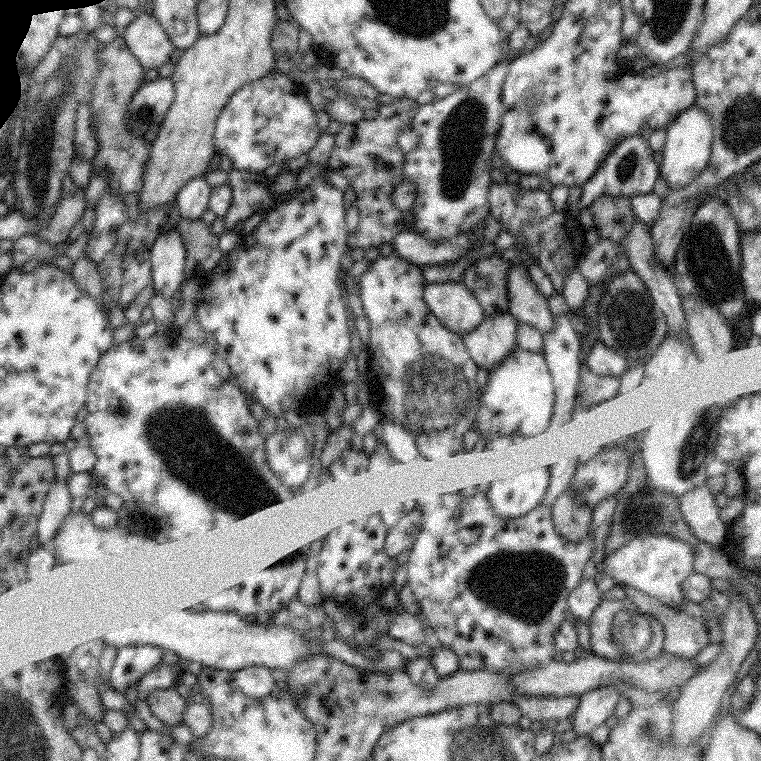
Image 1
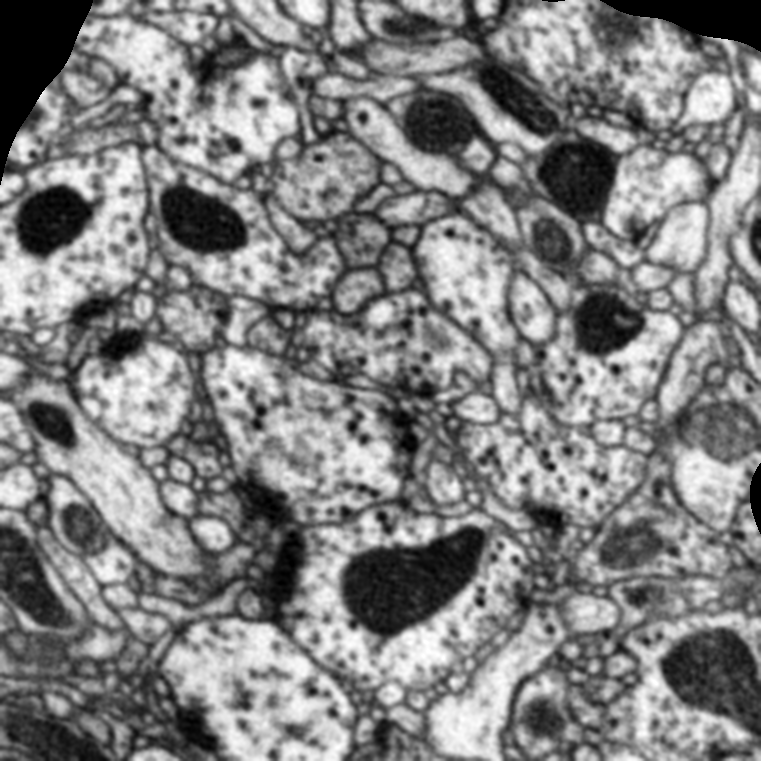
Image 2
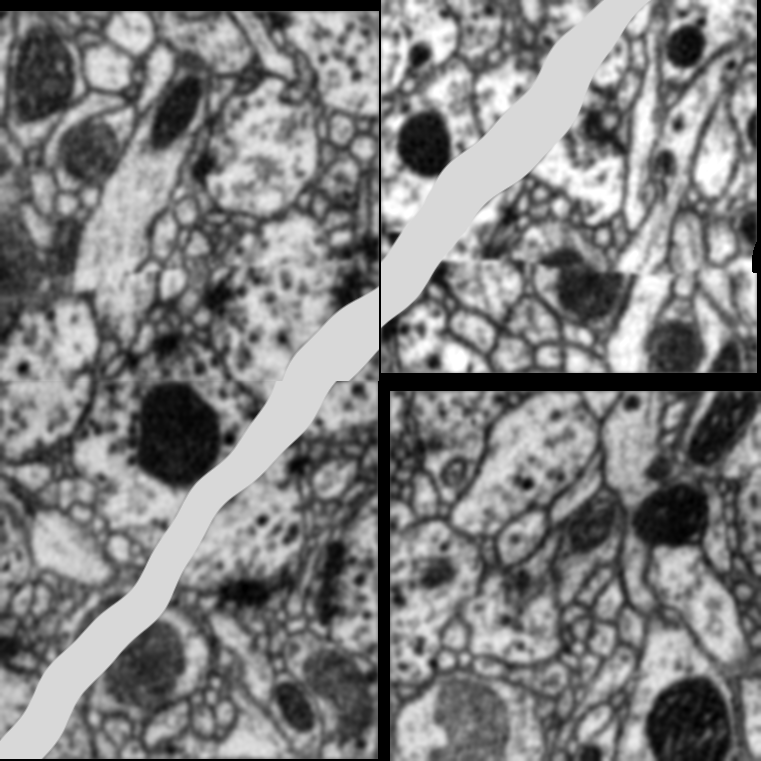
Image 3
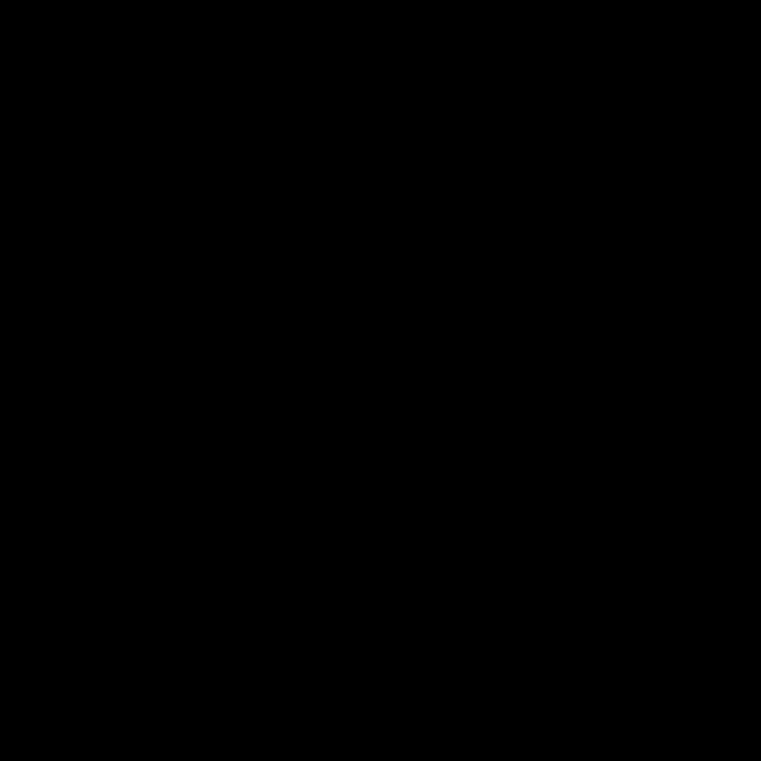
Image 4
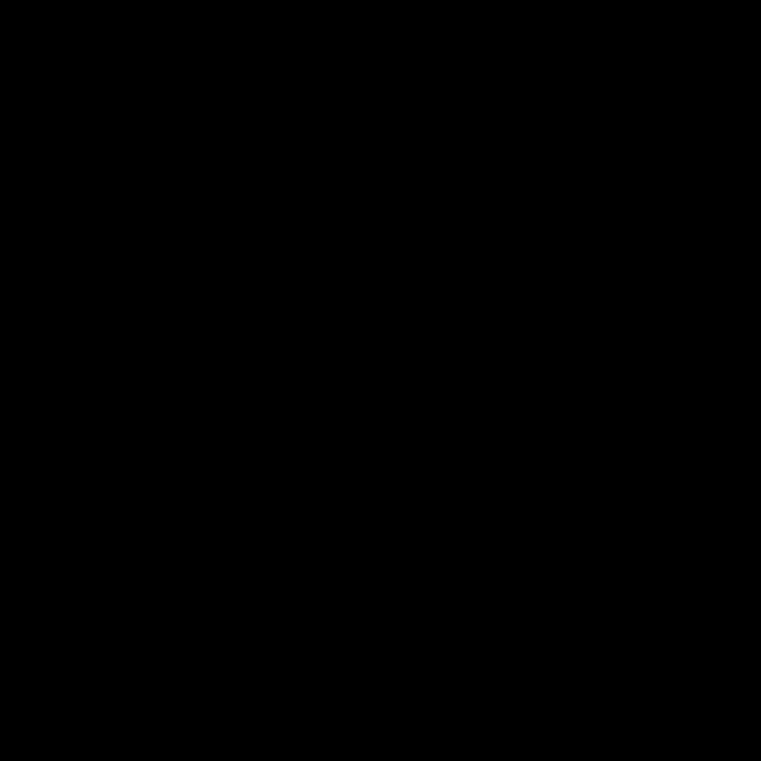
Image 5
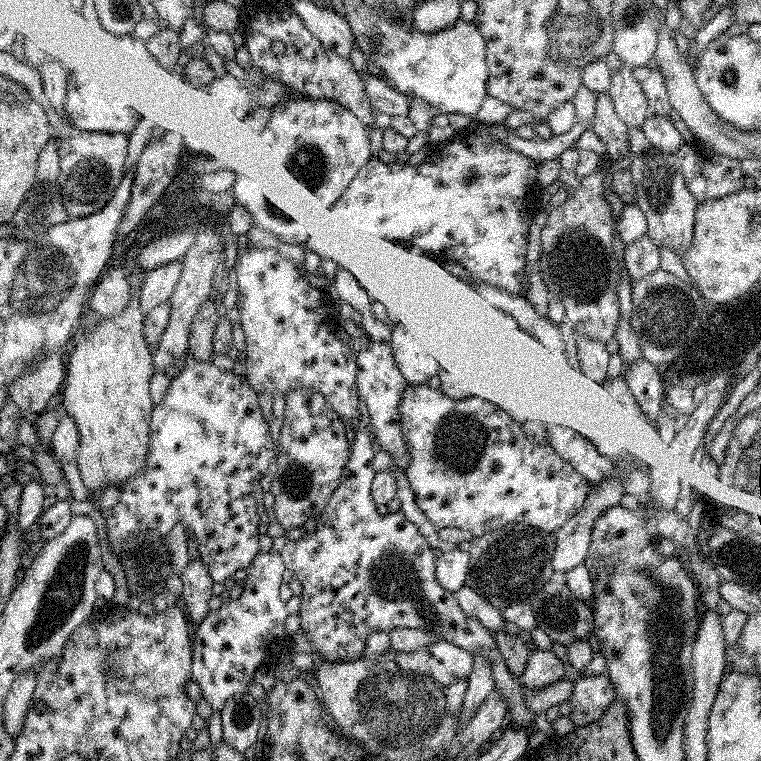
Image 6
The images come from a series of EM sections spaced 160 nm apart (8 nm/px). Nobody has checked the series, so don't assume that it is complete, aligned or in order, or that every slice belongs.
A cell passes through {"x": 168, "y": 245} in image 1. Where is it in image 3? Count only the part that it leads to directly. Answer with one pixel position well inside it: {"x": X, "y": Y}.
{"x": 174, "y": 281}

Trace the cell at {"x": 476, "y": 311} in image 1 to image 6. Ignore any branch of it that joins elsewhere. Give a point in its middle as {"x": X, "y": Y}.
{"x": 415, "y": 358}

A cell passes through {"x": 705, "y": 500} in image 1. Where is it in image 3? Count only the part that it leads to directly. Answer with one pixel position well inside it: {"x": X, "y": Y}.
{"x": 714, "y": 540}

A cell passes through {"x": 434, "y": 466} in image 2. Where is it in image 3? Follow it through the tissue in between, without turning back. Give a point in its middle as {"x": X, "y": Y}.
{"x": 334, "y": 476}

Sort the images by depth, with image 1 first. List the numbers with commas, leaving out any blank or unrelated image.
1, 2, 3, 6

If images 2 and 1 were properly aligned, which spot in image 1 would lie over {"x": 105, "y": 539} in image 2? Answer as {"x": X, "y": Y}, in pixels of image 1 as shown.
{"x": 128, "y": 160}

